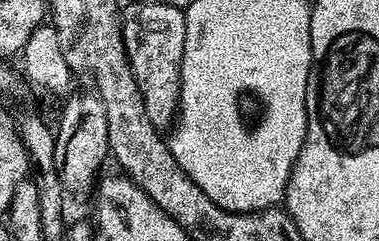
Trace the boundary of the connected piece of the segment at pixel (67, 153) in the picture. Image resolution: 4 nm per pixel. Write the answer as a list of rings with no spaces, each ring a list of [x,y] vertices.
[[[73,92],[65,97],[66,105],[62,108],[62,117],[59,118],[54,132],[54,161],[63,189],[67,193],[75,192],[82,196],[89,188],[91,191],[96,177],[103,171],[102,163],[110,156],[108,118],[104,102],[100,102],[97,92]]]

